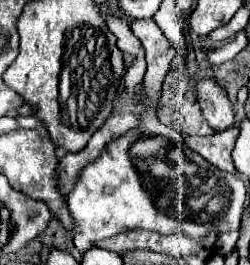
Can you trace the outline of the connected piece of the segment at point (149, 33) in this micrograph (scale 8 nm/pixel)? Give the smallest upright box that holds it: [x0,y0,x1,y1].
[129,18,175,104]

